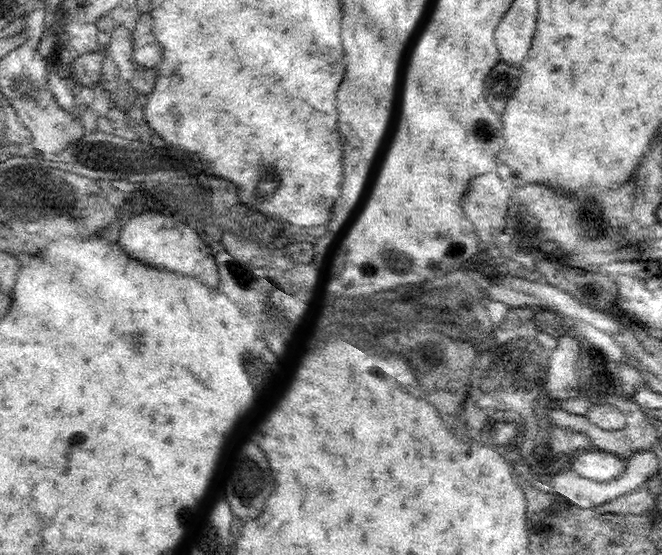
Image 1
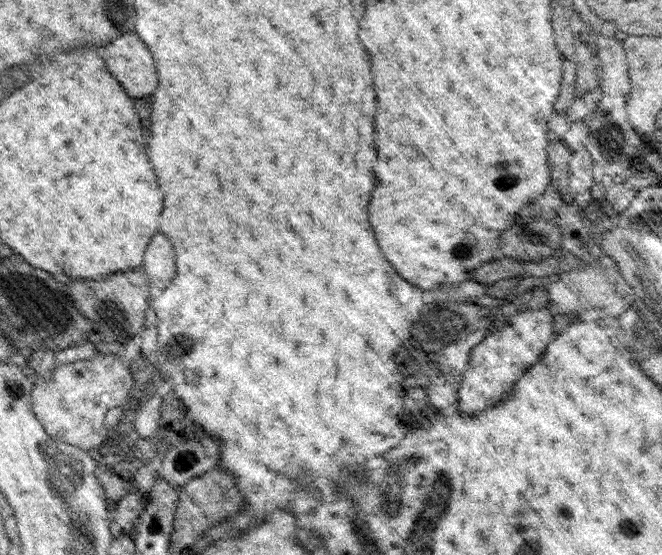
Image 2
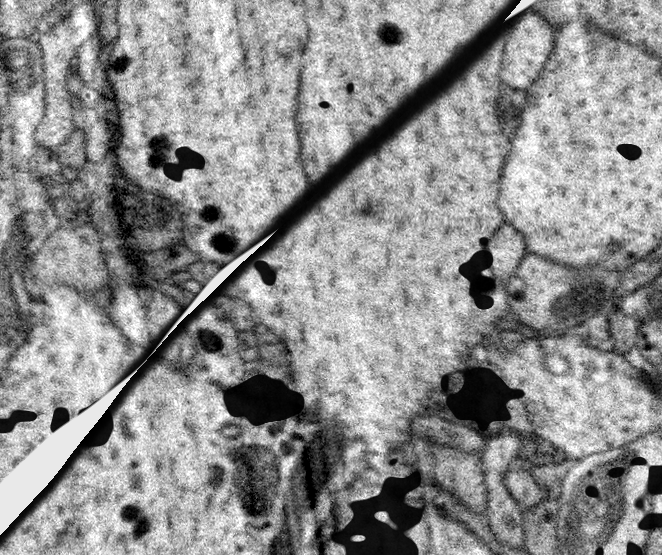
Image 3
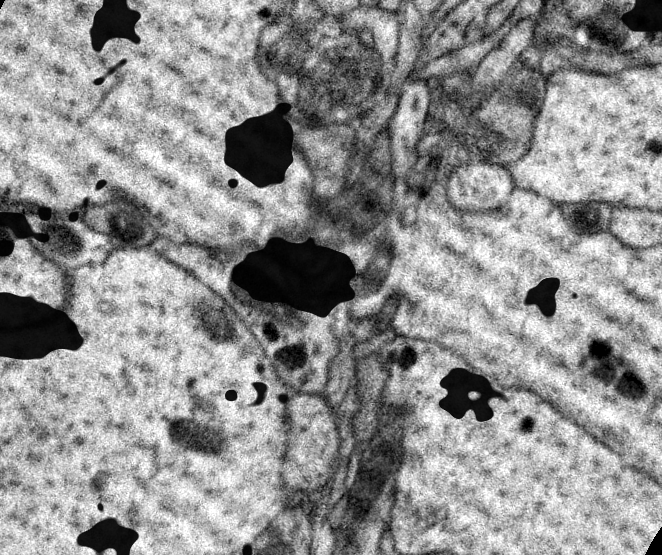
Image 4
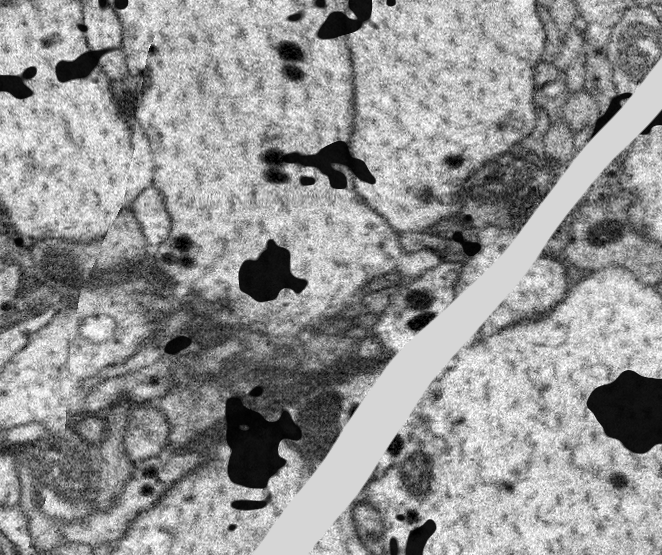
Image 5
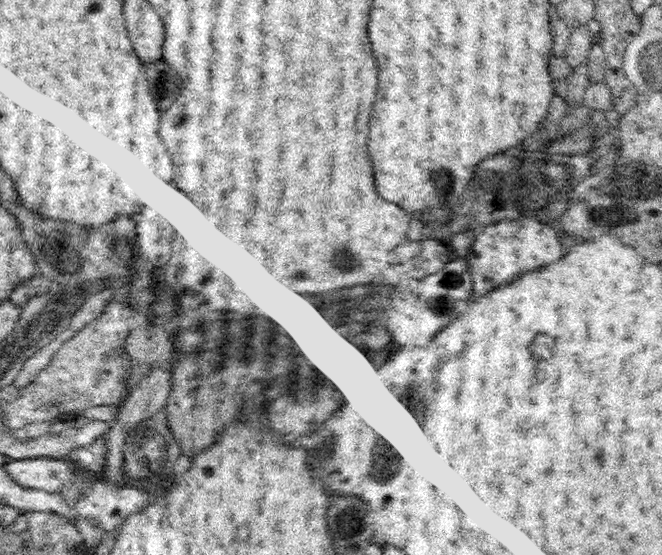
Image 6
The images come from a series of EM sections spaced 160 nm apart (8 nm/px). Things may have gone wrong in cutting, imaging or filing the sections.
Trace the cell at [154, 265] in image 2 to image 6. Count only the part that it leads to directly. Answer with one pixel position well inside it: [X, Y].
[154, 229]

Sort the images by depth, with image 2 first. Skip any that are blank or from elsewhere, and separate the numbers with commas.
2, 3, 5, 6, 1, 4

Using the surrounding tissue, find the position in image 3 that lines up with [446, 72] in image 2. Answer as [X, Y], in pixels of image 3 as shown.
[215, 71]

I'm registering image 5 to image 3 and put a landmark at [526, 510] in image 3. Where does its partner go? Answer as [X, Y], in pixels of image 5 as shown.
[130, 486]

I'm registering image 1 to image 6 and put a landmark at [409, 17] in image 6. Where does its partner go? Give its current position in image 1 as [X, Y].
[301, 53]

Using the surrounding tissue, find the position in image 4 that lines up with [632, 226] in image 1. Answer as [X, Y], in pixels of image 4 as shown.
[517, 38]

